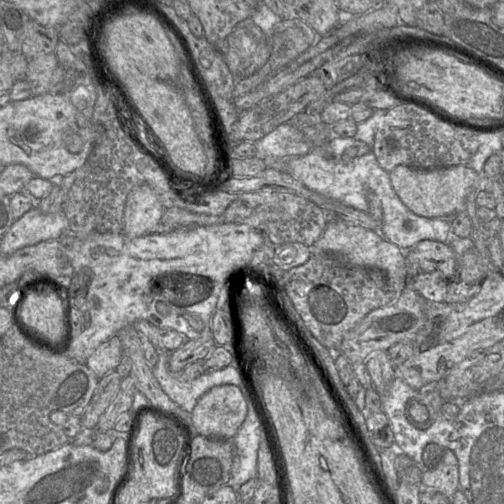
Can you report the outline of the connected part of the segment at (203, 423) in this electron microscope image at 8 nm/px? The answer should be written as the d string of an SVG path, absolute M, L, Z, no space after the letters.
M235 385L216 386L206 392L191 412L198 435L232 440L242 426L248 404L241 389Z

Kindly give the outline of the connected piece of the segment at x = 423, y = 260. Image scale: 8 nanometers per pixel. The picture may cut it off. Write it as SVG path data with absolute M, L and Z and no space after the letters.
M424 239L407 252L407 262L416 270L441 273L447 280L456 278L458 259L448 242Z

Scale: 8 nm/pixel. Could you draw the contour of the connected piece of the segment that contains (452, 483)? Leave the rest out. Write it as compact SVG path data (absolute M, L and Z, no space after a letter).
M445 449L439 464L424 471L421 478L423 490L436 490L450 499L459 488L459 462L453 451Z

